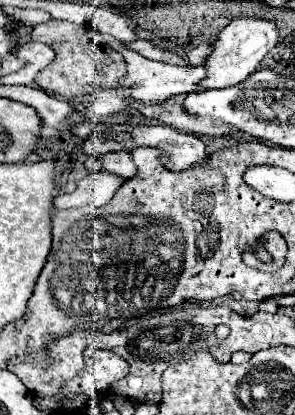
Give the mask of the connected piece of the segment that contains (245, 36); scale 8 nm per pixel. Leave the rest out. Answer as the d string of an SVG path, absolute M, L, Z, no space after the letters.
M235 18L225 26L217 40L213 42L213 50L205 60L207 76L199 82L199 90L211 88L229 88L243 82L249 74L255 72L263 56L277 44L277 26L275 22L261 18Z

